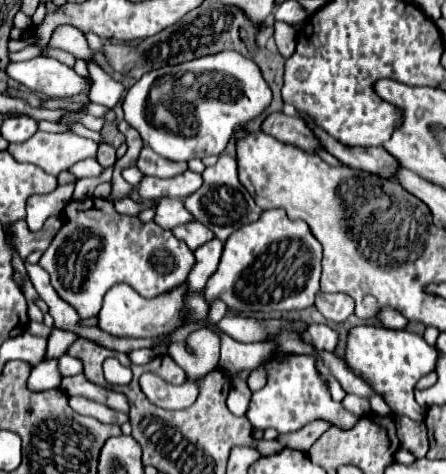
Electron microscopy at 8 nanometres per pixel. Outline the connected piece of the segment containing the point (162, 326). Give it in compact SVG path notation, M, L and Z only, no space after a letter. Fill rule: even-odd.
M116 284L108 290L104 298L104 306L100 310L100 328L120 338L154 338L164 332L170 332L172 328L178 328L186 320L182 314L184 294L186 294L186 284L168 292L166 296L148 300L148 298L142 298L128 284Z

